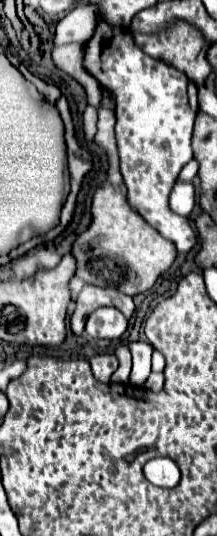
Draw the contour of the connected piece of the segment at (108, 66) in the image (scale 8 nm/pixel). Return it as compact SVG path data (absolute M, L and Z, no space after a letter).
M102 18L86 45L83 64L92 76L96 76L100 86L114 96L120 168L128 186L130 204L134 204L162 236L168 236L178 252L188 254L198 242L196 230L188 216L170 210L168 196L180 170L192 160L192 126L198 112L198 100L196 94L176 92L176 88L184 90L190 82L182 72L176 72L176 68L144 54L134 44L128 30L114 28Z

